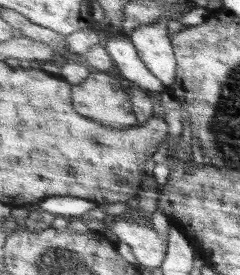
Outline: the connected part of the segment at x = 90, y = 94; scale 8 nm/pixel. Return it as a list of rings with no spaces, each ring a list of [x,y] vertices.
[[[93,70],[89,79],[73,85],[73,95],[76,110],[97,122],[121,129],[139,123],[129,88],[106,72]]]

